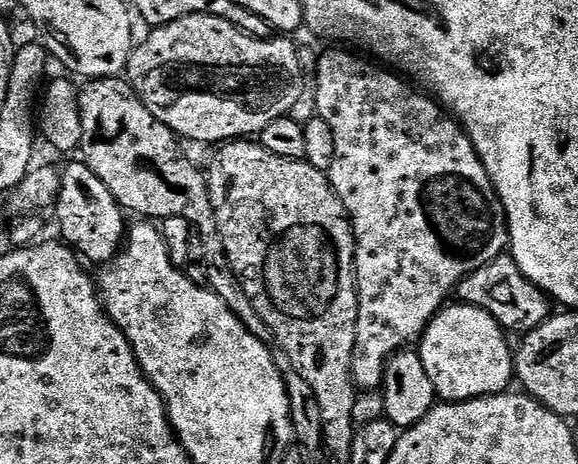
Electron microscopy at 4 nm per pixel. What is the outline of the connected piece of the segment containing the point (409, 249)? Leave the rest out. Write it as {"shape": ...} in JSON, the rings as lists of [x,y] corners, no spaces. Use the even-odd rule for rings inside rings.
{"shape":[[[330,49],[334,50],[328,51],[326,55],[323,53],[319,57],[318,72],[314,75],[314,79],[316,80],[317,117],[322,118],[328,124],[328,128],[332,128],[336,144],[334,162],[330,165],[328,177],[332,188],[340,196],[346,214],[350,217],[350,226],[354,229],[354,275],[358,281],[358,319],[356,320],[356,348],[352,352],[350,371],[354,377],[354,385],[359,391],[377,391],[382,384],[387,360],[399,350],[407,349],[411,344],[417,343],[422,333],[426,331],[426,325],[447,305],[446,297],[449,294],[451,297],[463,280],[472,272],[476,272],[476,268],[484,268],[484,264],[496,260],[507,249],[506,210],[498,199],[494,186],[490,183],[488,172],[482,167],[482,161],[472,140],[433,97],[419,92],[409,81],[403,80],[389,69],[374,70],[373,61],[365,57],[357,58],[356,55],[349,54],[349,52],[354,53],[349,49]]]}

